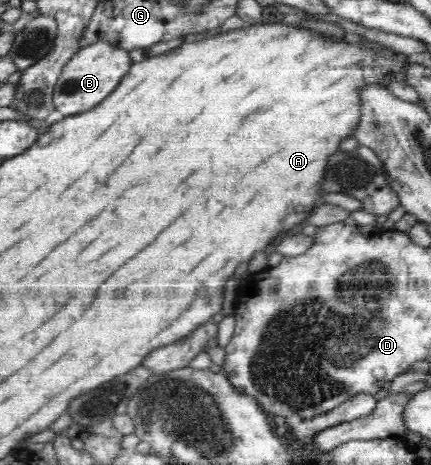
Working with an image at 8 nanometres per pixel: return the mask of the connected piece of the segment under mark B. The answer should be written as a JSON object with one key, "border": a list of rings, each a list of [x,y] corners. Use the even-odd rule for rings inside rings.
{"border":[[[98,40],[90,46],[85,46],[74,53],[74,56],[68,60],[66,66],[60,72],[60,78],[56,82],[53,93],[53,104],[55,109],[62,114],[62,116],[69,117],[87,110],[93,106],[101,104],[116,88],[121,78],[129,71],[129,68],[134,64],[132,59],[128,56],[129,51],[118,46],[110,44],[108,40]]]}

